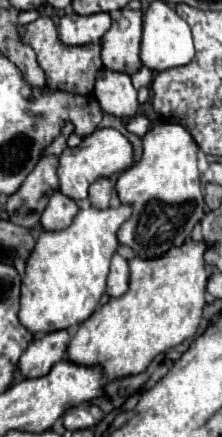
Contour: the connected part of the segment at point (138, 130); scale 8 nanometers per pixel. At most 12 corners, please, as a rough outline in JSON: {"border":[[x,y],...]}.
{"border":[[133,116],[127,130],[135,136],[145,136],[149,130],[149,118]]}

